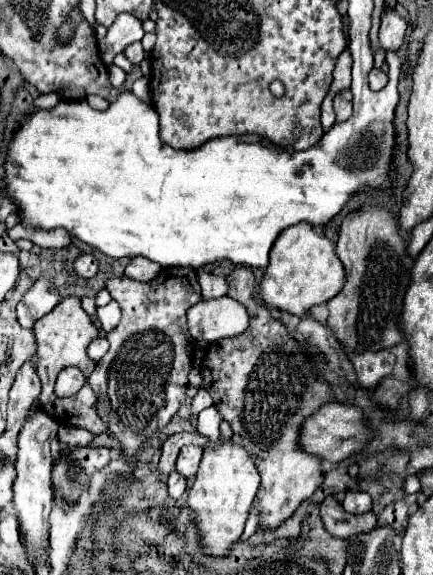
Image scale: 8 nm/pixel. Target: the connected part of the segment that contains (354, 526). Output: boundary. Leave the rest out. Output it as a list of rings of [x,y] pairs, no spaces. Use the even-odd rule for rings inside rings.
[[[326,498],[322,502],[320,514],[322,514],[322,522],[324,522],[326,530],[332,536],[340,536],[340,538],[352,538],[366,530],[374,530],[374,526],[376,526],[374,512],[366,512],[362,516],[348,514],[348,512],[344,512],[342,504],[338,504],[336,498]]]

